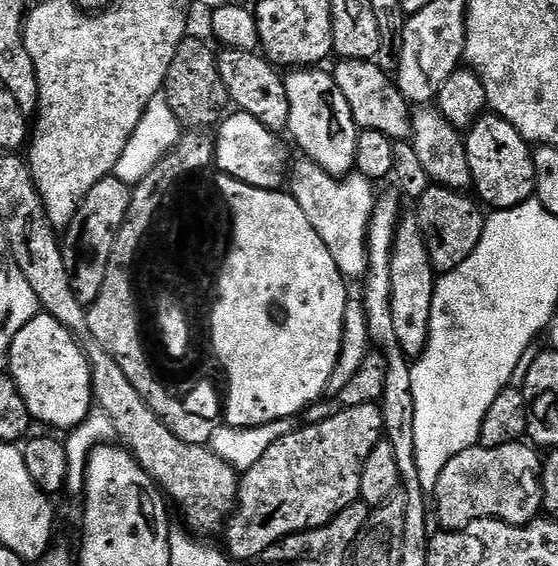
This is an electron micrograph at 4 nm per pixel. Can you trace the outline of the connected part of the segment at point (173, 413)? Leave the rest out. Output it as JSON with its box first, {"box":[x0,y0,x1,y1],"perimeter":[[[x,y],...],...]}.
{"box":[86,266,216,445],"perimeter":[[[117,266],[111,268],[105,278],[105,286],[101,290],[101,294],[95,299],[95,303],[87,308],[86,331],[91,332],[92,338],[95,339],[94,343],[107,351],[121,366],[121,370],[125,370],[125,374],[133,382],[133,386],[137,386],[141,396],[169,426],[169,430],[173,430],[182,440],[190,444],[210,445],[216,429],[211,427],[206,420],[189,416],[179,404],[175,403],[175,400],[167,396],[167,392],[163,391],[152,375],[154,368],[151,367],[150,359],[147,356],[148,348],[137,344],[140,342],[139,328],[136,325],[136,312],[131,296],[131,291],[137,284],[134,279],[131,280],[132,278],[133,272],[130,267],[127,267],[124,272],[121,272]]]}

